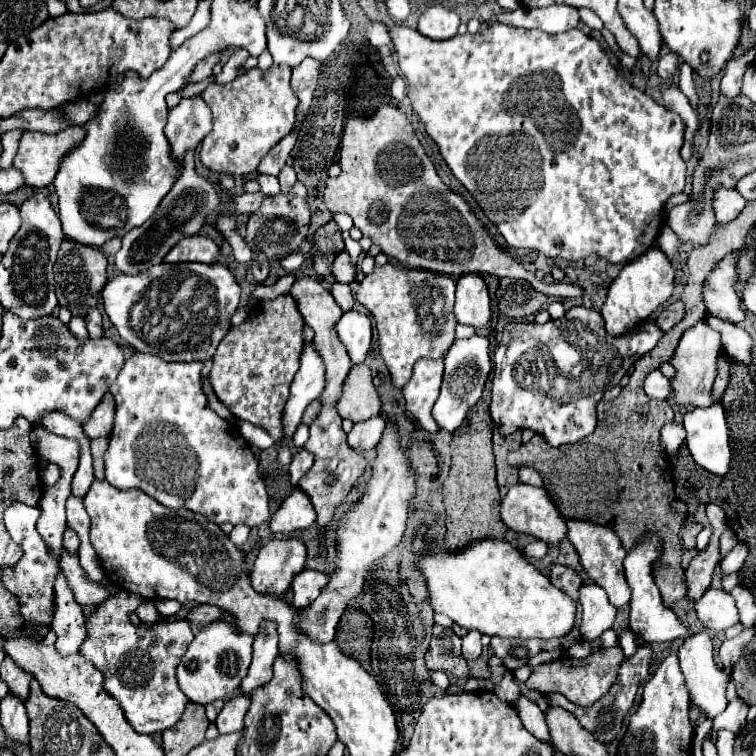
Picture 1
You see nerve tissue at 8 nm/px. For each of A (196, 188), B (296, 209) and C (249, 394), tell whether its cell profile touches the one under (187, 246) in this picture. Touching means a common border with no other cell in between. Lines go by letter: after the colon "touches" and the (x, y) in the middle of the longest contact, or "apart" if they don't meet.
A: touches (177, 243)
B: apart
C: apart

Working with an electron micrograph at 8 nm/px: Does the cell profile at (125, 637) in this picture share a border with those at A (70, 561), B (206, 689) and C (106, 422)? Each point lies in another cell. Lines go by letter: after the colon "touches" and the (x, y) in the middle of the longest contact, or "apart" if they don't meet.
A: touches (99, 603)
B: touches (177, 667)
C: apart

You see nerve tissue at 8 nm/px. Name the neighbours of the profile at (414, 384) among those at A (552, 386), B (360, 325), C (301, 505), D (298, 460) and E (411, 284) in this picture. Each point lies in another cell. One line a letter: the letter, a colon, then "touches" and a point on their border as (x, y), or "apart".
A: apart
B: apart
C: apart
D: apart
E: touches (415, 363)

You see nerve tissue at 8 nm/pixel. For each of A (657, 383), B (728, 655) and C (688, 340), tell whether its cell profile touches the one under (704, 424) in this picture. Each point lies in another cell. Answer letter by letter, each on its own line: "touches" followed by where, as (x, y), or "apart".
A: apart
B: apart
C: touches (699, 407)

